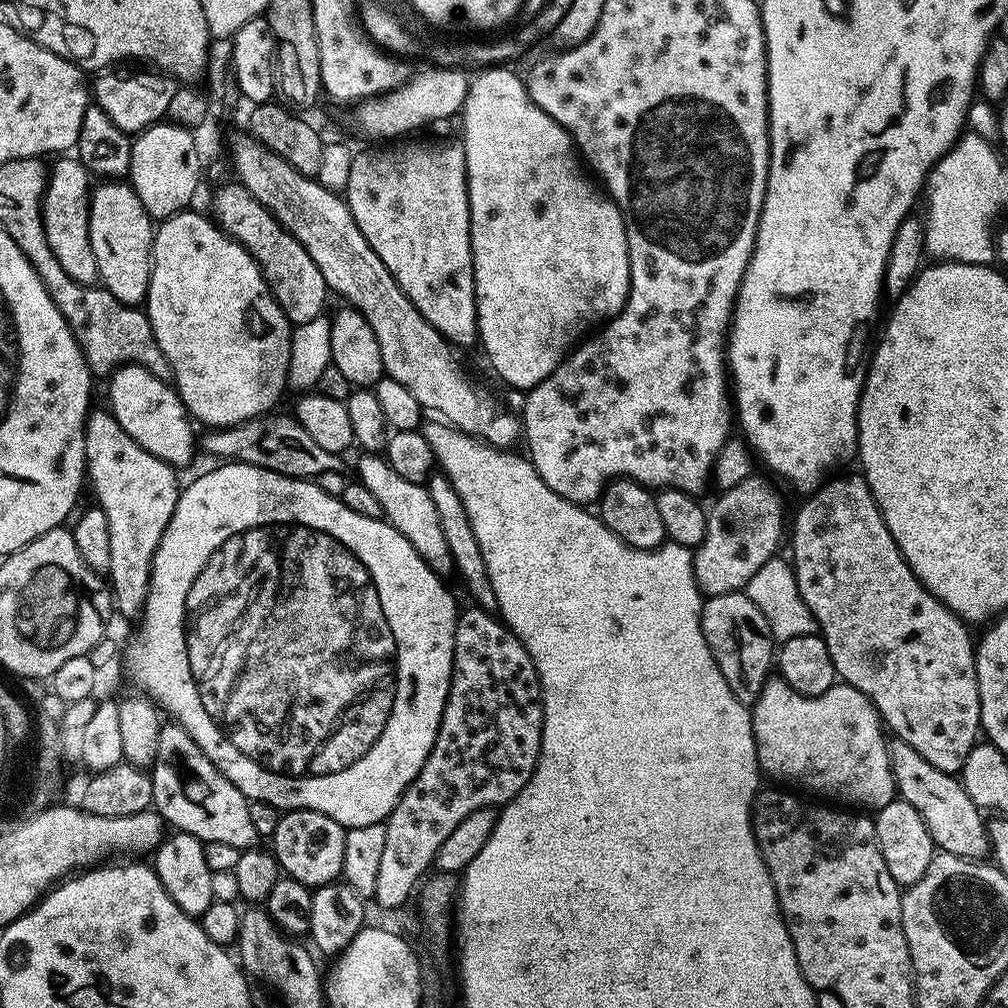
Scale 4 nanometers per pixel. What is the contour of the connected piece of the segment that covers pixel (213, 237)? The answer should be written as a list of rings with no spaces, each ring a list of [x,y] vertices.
[[[185,210],[169,216],[168,219],[159,221],[152,238],[152,273],[148,283],[148,294],[146,297],[146,315],[150,326],[154,330],[154,338],[158,346],[162,346],[162,354],[166,354],[166,362],[170,362],[172,367],[172,380],[180,401],[184,403],[188,410],[189,417],[193,421],[208,424],[209,429],[230,428],[234,424],[245,424],[248,420],[253,420],[255,416],[268,414],[273,411],[276,399],[280,396],[280,391],[285,390],[288,384],[288,363],[291,354],[291,338],[293,325],[288,323],[288,315],[280,308],[279,302],[272,297],[272,292],[268,288],[264,276],[260,272],[260,267],[256,264],[256,259],[251,256],[232,237],[227,236],[220,228],[220,225],[213,222],[207,215],[200,212]]]

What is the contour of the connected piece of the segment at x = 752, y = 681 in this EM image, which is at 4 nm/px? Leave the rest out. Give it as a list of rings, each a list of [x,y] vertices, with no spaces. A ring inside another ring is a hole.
[[[747,591],[709,596],[700,611],[702,634],[726,678],[726,686],[734,690],[734,698],[745,706],[755,705],[759,696],[764,695],[764,684],[770,679],[774,668],[774,641],[762,610],[750,602]]]

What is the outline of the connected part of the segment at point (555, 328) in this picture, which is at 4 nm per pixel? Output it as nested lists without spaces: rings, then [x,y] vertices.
[[[489,66],[477,71],[471,77],[466,102],[462,109],[462,117],[464,116],[462,143],[468,168],[470,242],[472,243],[478,344],[484,347],[485,354],[492,359],[493,370],[510,387],[530,390],[535,384],[541,384],[560,365],[581,337],[611,320],[613,316],[617,316],[624,309],[625,304],[628,303],[628,287],[632,283],[630,282],[628,239],[624,229],[624,215],[620,213],[620,207],[613,202],[607,191],[597,187],[593,177],[582,167],[581,157],[576,151],[576,145],[572,143],[572,135],[562,126],[558,126],[558,122],[554,122],[554,118],[550,118],[550,114],[546,114],[546,110],[542,110],[534,103],[528,93],[527,83],[521,77],[519,80],[510,69],[511,67],[508,66]]]

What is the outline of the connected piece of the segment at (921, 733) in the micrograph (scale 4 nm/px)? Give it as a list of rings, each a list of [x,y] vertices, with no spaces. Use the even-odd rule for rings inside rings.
[[[863,475],[839,476],[829,479],[821,484],[815,492],[811,493],[805,499],[808,501],[797,510],[796,521],[793,524],[791,521],[792,556],[790,555],[790,563],[793,572],[796,573],[796,590],[806,602],[806,606],[810,606],[810,610],[814,614],[819,635],[823,636],[826,646],[830,650],[830,658],[836,667],[837,677],[847,687],[857,688],[860,695],[866,697],[868,703],[876,707],[881,721],[895,739],[914,746],[914,750],[918,754],[922,754],[922,758],[926,758],[926,762],[930,762],[930,766],[934,766],[937,770],[958,774],[962,770],[962,766],[966,766],[966,758],[970,754],[970,750],[978,742],[978,737],[982,732],[974,636],[972,640],[971,634],[968,633],[970,631],[969,625],[960,617],[955,616],[934,593],[926,590],[926,586],[916,577],[914,570],[910,570],[908,559],[898,550],[898,542],[894,542],[894,538],[874,502],[874,494],[870,490],[868,483],[865,482]]]

